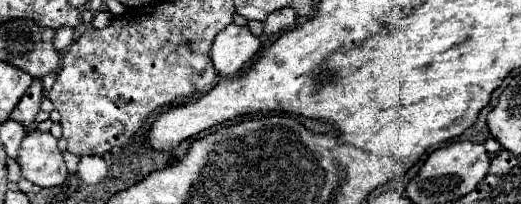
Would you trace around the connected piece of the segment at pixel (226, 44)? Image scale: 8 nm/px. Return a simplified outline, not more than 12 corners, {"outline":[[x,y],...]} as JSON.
{"outline":[[228,24],[212,44],[218,74],[236,74],[260,48],[248,26]]}

